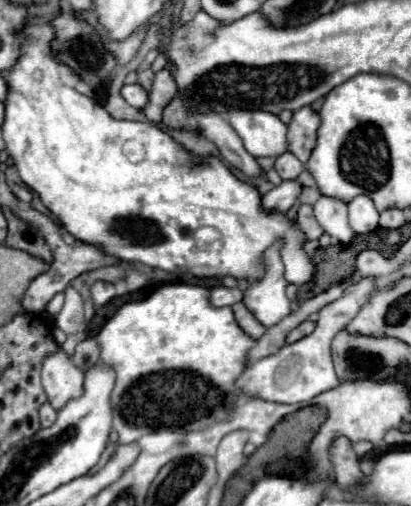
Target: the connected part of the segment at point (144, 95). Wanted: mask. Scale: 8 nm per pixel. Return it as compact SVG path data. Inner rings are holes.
M125 85L123 87L123 91L121 91L121 95L123 95L123 99L129 103L129 105L133 105L135 109L143 109L147 103L149 103L149 93L147 93L147 89L143 89L141 85Z

